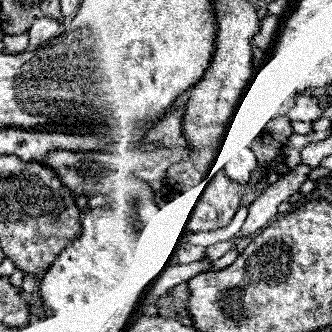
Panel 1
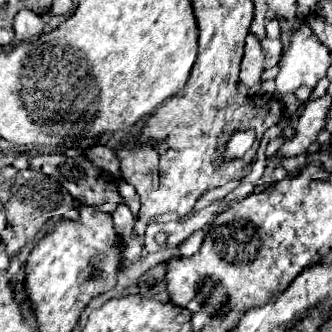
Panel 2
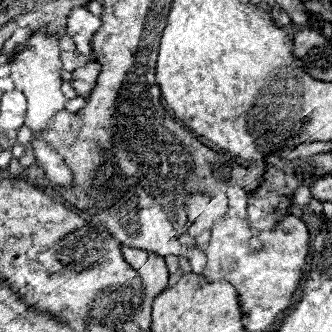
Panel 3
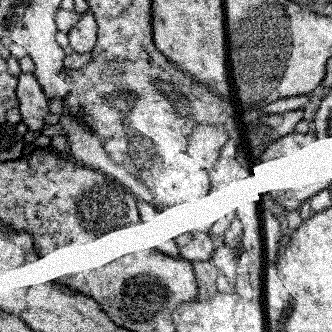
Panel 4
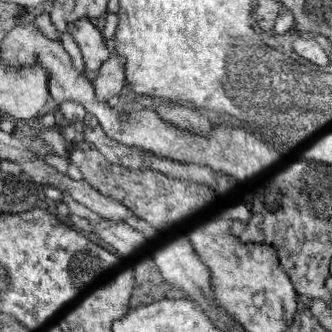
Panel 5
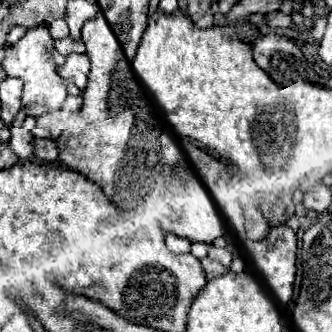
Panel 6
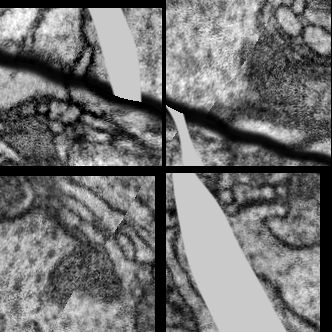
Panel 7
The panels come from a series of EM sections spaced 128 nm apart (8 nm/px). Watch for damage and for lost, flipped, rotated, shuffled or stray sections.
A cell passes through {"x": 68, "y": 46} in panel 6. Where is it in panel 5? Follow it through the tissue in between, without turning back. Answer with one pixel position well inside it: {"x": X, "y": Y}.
{"x": 72, "y": 112}

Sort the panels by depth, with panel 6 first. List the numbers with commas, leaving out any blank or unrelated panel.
6, 3, 4, 2, 1, 5, 7

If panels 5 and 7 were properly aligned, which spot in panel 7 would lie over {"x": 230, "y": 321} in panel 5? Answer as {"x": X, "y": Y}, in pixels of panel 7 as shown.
{"x": 296, "y": 318}

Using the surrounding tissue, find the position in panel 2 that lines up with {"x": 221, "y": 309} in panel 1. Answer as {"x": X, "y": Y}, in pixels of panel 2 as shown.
{"x": 202, "y": 290}

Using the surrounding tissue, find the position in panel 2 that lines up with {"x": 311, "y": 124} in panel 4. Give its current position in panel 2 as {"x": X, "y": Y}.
{"x": 8, "y": 167}

